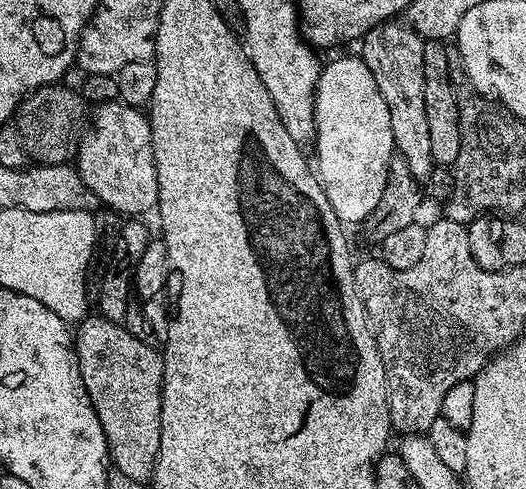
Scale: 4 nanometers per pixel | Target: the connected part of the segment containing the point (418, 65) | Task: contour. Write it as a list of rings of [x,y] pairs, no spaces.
[[[391,19],[374,29],[367,31],[361,38],[360,56],[368,71],[372,71],[372,79],[376,79],[376,87],[380,87],[380,95],[384,95],[384,103],[388,103],[388,119],[392,119],[392,135],[397,156],[408,163],[408,171],[419,179],[430,176],[436,168],[432,159],[432,143],[428,139],[428,111],[424,111],[424,47],[426,41],[405,23]]]

